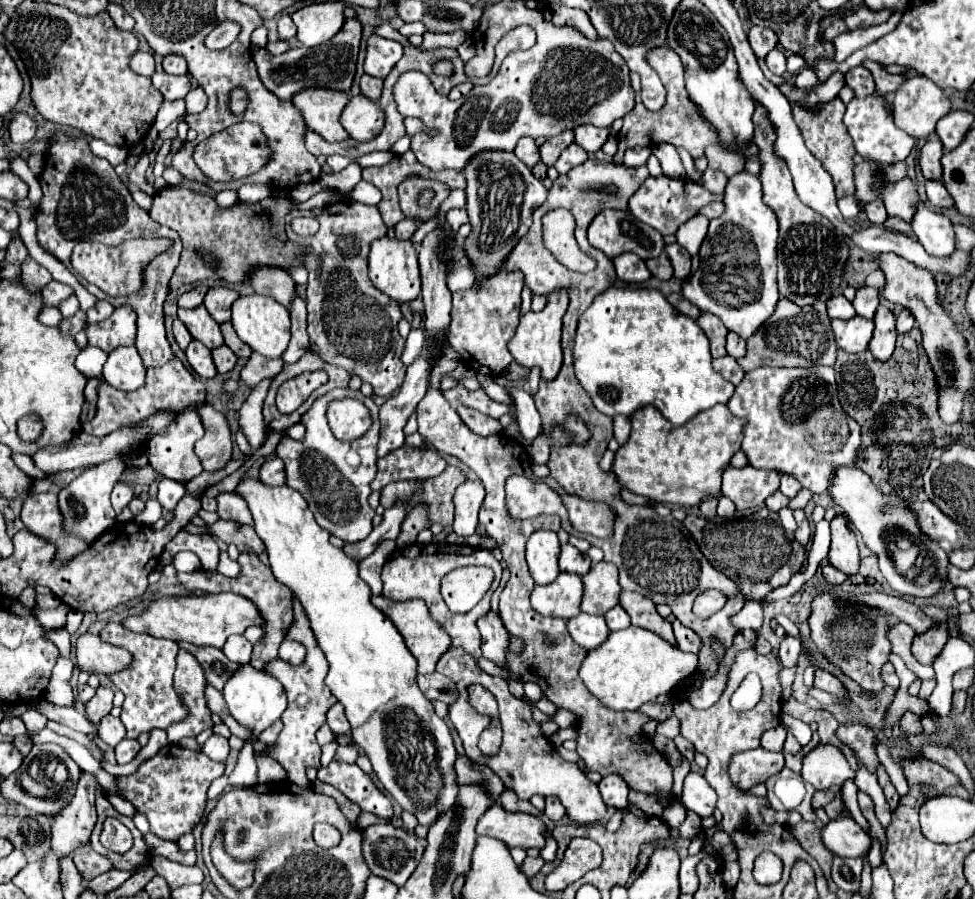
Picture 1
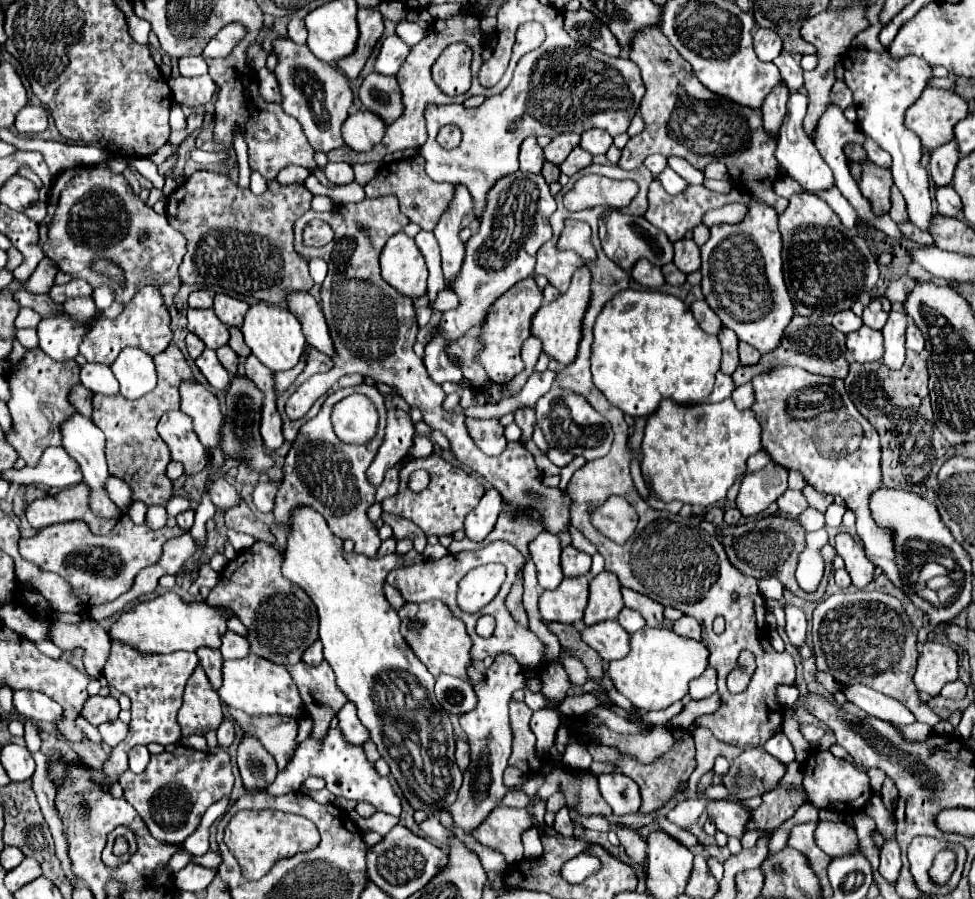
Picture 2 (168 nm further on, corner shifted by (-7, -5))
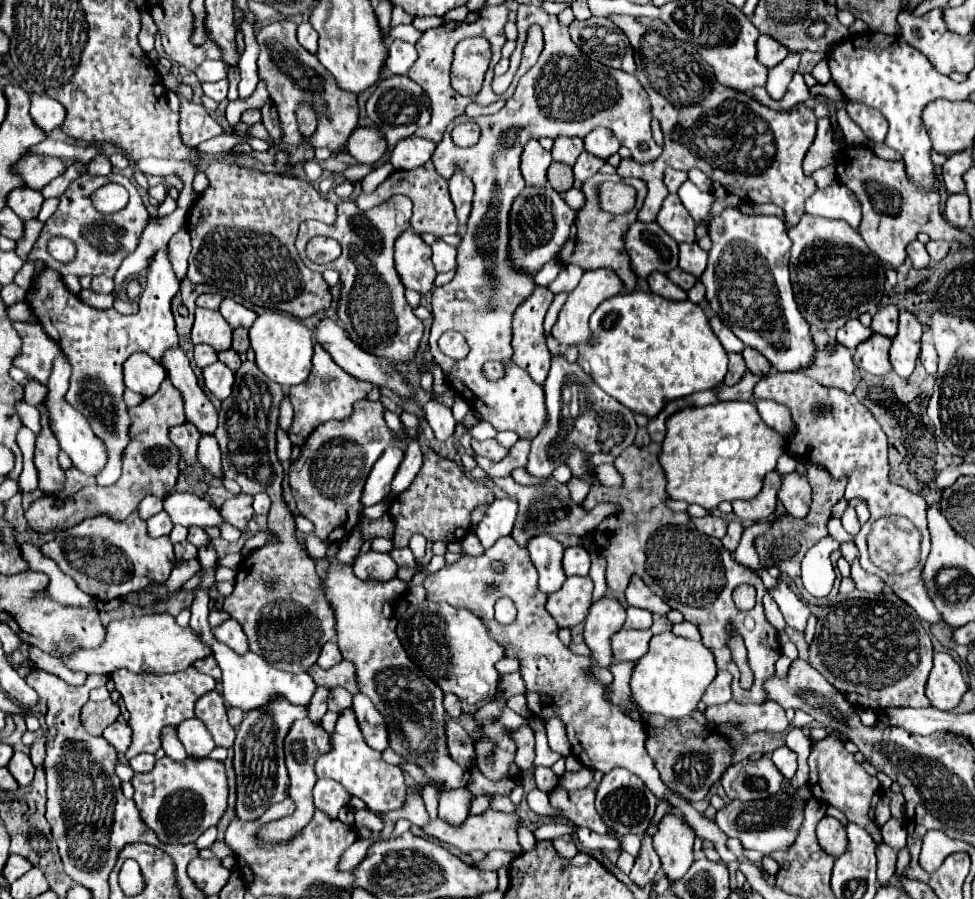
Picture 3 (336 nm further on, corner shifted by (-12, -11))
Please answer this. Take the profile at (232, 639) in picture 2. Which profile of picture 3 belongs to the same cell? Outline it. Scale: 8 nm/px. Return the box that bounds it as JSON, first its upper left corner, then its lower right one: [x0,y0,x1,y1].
[213,619,249,653]

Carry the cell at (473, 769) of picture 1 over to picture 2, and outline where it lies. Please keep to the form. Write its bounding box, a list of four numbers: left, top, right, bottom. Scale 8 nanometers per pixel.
[456,739,470,771]

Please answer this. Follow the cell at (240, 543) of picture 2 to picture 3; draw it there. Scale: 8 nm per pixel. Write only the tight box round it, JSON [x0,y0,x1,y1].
[165,493,223,527]

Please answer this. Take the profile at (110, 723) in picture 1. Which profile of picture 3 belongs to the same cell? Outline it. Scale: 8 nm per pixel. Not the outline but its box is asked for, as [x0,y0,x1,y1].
[103,723,131,755]

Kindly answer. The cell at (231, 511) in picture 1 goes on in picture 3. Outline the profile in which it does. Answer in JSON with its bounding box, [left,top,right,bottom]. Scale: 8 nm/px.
[197,435,223,479]

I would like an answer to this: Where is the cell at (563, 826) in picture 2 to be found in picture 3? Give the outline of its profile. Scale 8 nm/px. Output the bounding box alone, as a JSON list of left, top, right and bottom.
[553,835,577,859]

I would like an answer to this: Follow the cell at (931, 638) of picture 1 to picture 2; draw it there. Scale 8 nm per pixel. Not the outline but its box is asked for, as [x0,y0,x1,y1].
[914,641,958,697]

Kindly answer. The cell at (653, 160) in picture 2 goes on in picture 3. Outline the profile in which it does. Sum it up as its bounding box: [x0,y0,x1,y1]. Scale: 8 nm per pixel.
[665,169,687,193]

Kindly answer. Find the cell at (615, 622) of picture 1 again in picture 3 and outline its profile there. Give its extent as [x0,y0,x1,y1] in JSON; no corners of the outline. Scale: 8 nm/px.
[625,607,651,629]

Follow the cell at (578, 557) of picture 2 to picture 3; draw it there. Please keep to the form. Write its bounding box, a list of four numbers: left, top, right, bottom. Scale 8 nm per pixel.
[563,545,589,575]

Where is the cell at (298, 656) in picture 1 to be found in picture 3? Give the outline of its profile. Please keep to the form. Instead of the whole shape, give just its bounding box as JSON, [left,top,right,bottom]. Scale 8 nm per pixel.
[317,641,343,669]

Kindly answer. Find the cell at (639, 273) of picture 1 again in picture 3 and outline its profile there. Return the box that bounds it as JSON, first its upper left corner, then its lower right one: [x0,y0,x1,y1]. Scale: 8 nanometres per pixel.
[647,273,687,301]

